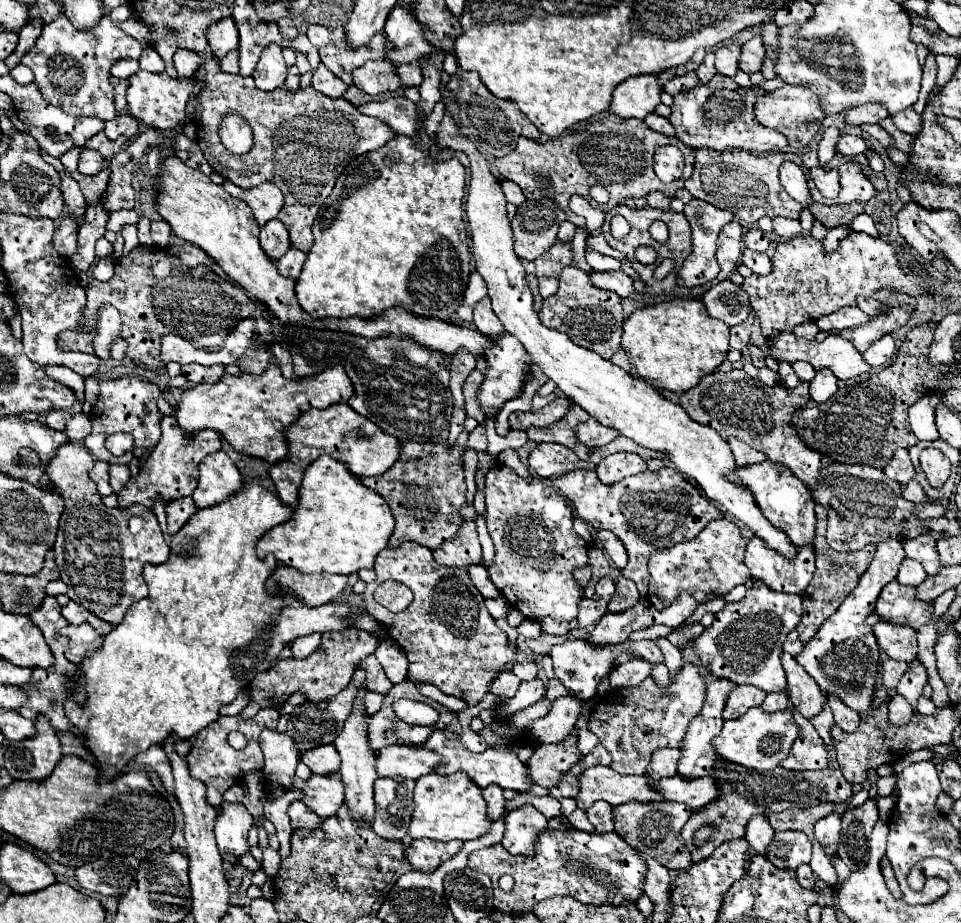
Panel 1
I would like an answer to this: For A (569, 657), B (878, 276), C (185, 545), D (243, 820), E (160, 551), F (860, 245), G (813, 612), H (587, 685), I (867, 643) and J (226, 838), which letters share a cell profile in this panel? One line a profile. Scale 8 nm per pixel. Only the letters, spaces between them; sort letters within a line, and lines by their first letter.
A H
B F
C
D J
E
G
I

